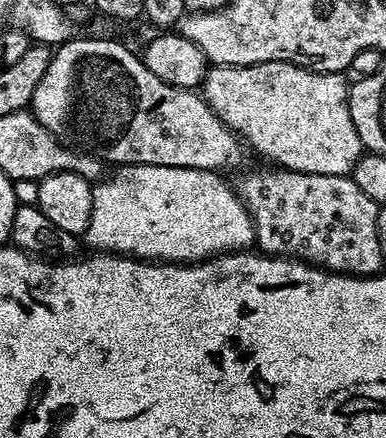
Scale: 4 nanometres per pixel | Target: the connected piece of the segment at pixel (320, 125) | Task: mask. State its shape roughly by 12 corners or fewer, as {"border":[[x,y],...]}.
{"border":[[213,65],[202,95],[285,171],[364,154],[343,73]]}

